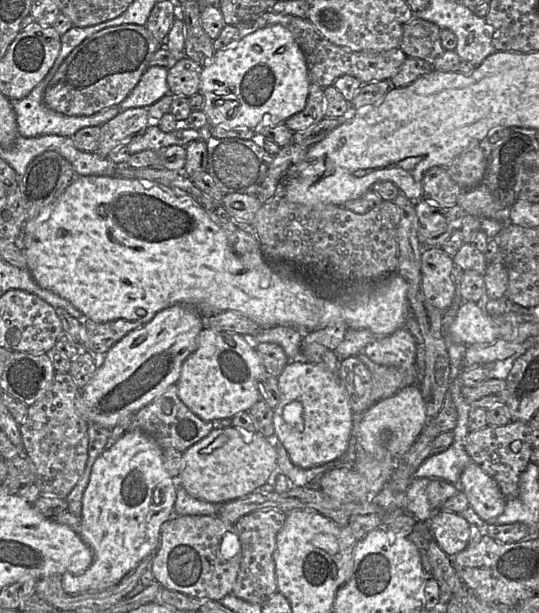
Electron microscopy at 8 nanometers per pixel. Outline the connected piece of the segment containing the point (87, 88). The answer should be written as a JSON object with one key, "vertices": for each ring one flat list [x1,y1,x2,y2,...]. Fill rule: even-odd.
{"vertices":[[123,24,103,29,85,39,67,56,48,83,44,102,48,108,66,116,91,116,103,109,120,106,149,67,151,56,159,47,160,43,145,26]]}

